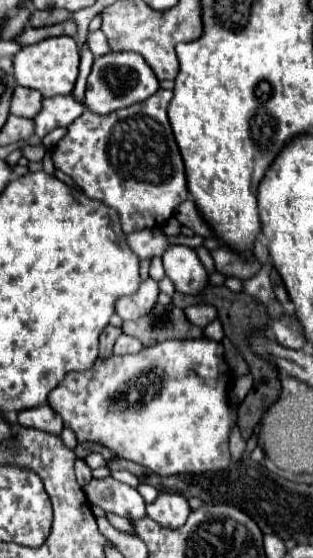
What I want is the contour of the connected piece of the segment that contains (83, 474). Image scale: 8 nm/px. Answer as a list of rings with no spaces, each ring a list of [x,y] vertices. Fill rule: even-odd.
[[[77,458],[75,461],[75,474],[77,481],[79,481],[79,485],[81,487],[84,487],[89,482],[83,482],[83,481],[90,481],[92,479],[92,471],[87,466],[85,461],[83,459]],[[78,469],[78,471],[77,471]]]

